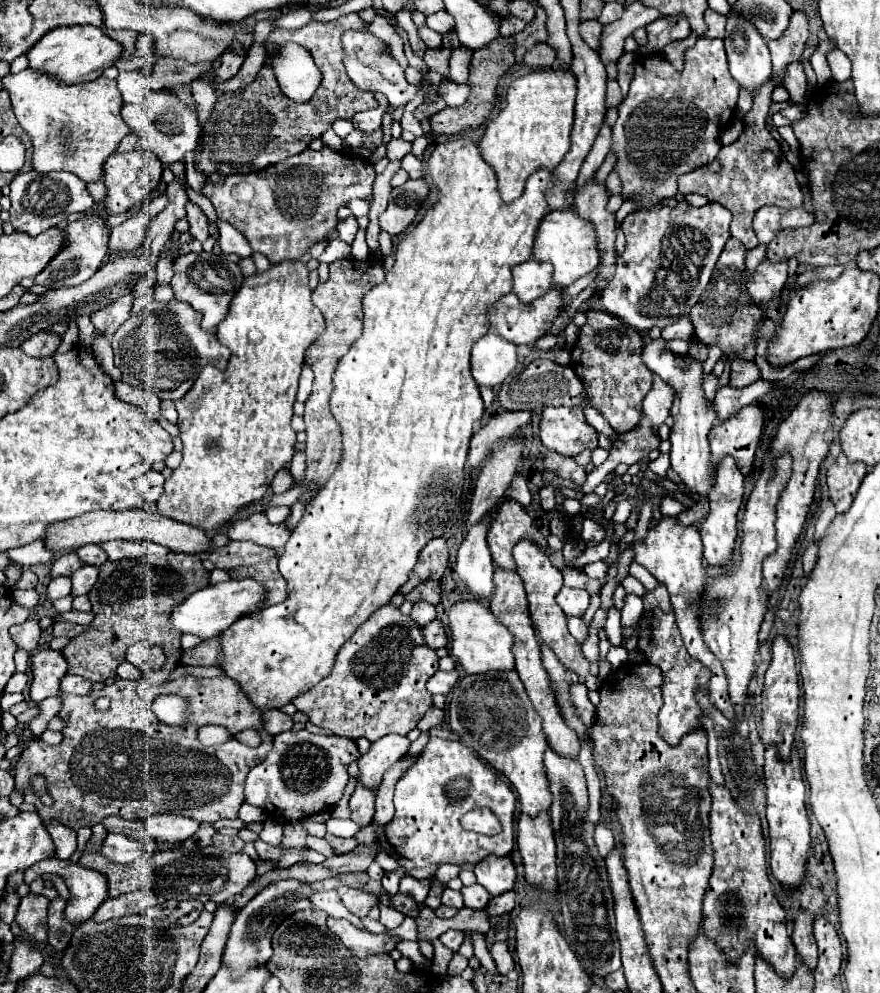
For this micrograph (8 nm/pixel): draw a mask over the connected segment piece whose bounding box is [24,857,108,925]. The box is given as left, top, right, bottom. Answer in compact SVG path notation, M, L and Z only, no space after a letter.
M56 857L52 859L42 859L28 867L24 871L24 883L30 884L44 873L56 873L60 875L68 889L70 889L70 899L64 909L64 919L72 925L88 921L96 907L100 907L102 901L106 901L106 877L98 871L90 871L80 867L78 863L70 861L60 861Z

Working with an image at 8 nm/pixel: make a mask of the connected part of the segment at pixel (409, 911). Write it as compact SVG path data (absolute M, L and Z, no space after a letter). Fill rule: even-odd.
M396 893L396 895L392 895L390 897L392 899L392 907L394 909L398 909L400 913L404 913L404 915L410 915L410 917L414 917L414 915L418 915L418 905L414 903L414 899L410 897L410 895L404 895L404 893Z

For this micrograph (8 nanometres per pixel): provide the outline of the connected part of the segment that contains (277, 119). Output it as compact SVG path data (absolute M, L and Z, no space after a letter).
M350 13L334 21L310 21L308 25L296 31L286 31L284 37L288 41L294 41L310 49L314 63L322 71L322 83L318 91L306 103L296 103L288 99L280 91L280 85L274 79L274 71L270 69L270 63L264 63L256 79L248 87L238 89L234 93L218 95L210 119L206 119L200 125L204 135L200 139L200 151L196 155L198 171L204 175L220 173L224 177L236 173L246 175L250 171L258 173L268 165L274 165L282 159L300 153L304 147L308 147L312 139L320 137L336 119L352 119L352 115L358 111L368 111L378 107L374 95L360 91L348 79L344 67L344 47L342 47L344 31L348 29L368 31L368 27L370 23L362 21L360 15Z

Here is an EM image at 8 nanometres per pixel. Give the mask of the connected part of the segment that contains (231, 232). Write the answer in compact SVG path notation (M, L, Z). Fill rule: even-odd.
M216 219L216 227L218 227L218 233L220 233L220 247L224 253L236 253L238 257L250 257L254 251L248 243L248 239L236 231L228 221L224 219Z

